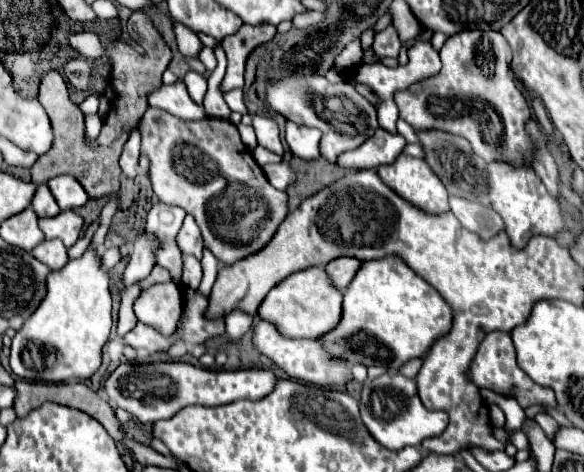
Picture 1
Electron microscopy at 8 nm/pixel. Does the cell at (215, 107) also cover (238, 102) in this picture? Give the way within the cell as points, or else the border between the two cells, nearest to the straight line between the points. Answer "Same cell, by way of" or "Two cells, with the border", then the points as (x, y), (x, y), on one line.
Two cells, with the border (220, 87), (219, 90), (222, 94), (223, 100), (228, 104), (228, 107), (231, 109), (231, 112)

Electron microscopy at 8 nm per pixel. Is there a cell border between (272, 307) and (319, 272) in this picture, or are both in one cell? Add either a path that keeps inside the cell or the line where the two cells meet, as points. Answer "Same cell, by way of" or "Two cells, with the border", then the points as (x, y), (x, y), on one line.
Same cell, by way of (271, 303)

